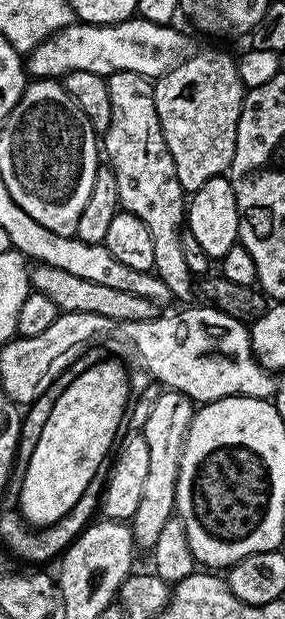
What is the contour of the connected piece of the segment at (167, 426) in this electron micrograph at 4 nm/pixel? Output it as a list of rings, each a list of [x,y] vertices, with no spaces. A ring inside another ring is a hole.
[[[164,389],[143,427],[142,434],[150,453],[150,462],[142,484],[142,498],[138,500],[138,509],[134,509],[134,517],[130,520],[132,539],[141,552],[151,552],[158,541],[158,533],[162,533],[166,521],[170,521],[176,514],[178,465],[182,461],[184,442],[196,413],[197,408],[190,397],[180,391]]]

